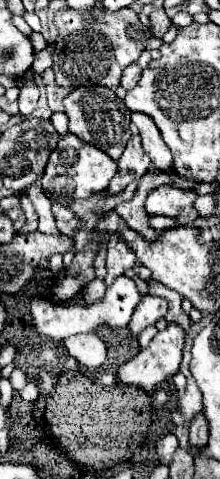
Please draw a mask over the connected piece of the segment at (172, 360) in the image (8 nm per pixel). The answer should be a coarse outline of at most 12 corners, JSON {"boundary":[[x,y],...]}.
{"boundary":[[160,330],[118,380],[152,394],[178,372],[184,330]]}

